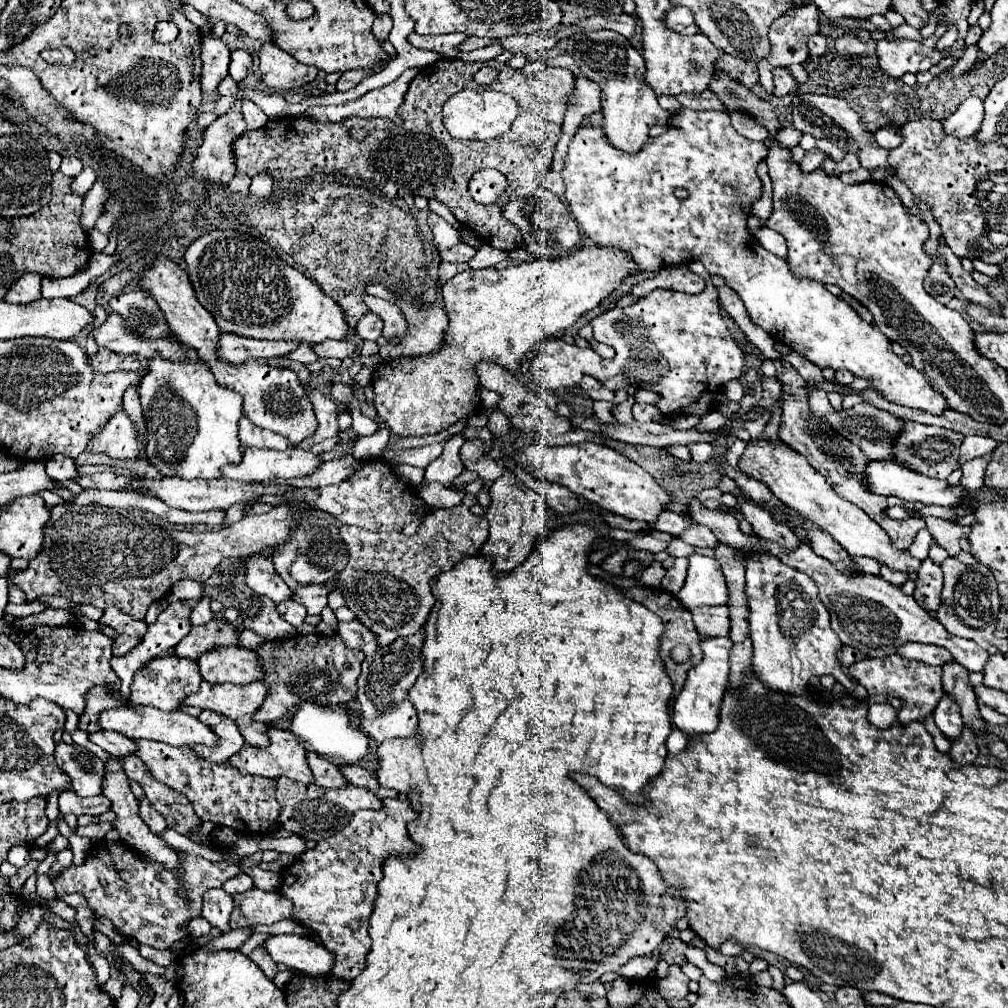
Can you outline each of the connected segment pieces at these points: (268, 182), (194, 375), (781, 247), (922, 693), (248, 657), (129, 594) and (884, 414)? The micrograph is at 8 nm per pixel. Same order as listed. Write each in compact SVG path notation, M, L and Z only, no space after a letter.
M262 173L262 175L256 175L252 179L252 185L250 185L250 199L254 201L264 201L270 193L272 193L272 177Z
M152 357L148 359L148 373L144 375L140 387L138 387L138 393L140 393L140 399L142 399L142 409L144 409L144 425L146 425L146 441L148 441L148 449L146 449L146 455L148 455L148 461L166 477L184 477L184 479L214 479L214 477L220 477L220 467L226 465L226 463L238 463L242 459L242 449L240 449L240 441L238 441L238 419L242 417L242 395L238 395L236 391L220 385L210 367L206 367L204 361L168 361L168 359L162 359L162 357Z
M760 227L756 231L756 239L762 243L762 247L766 247L768 251L774 251L776 255L788 255L788 247L786 247L786 239L778 233L772 231L770 227Z
M890 655L882 659L866 659L860 663L850 665L850 675L868 691L868 695L888 695L898 697L904 701L902 711L898 713L900 723L918 721L920 717L926 717L932 713L938 705L938 699L942 697L942 667L932 667L926 663L902 659L900 655Z
M214 647L198 657L198 667L208 683L246 685L262 679L262 661L244 647Z
M54 505L50 507L50 521L44 527L42 551L30 561L28 569L12 571L8 579L14 585L18 585L26 593L28 599L34 599L38 595L58 595L58 597L66 597L68 601L76 605L90 603L100 609L114 605L126 615L130 615L132 619L144 619L148 607L154 601L166 599L166 595L170 593L176 581L194 579L194 581L204 583L214 573L214 567L222 559L248 557L248 555L260 553L264 547L284 543L288 539L290 527L296 527L298 519L300 519L298 511L292 511L292 507L288 505L278 505L264 515L242 517L238 523L224 527L220 531L192 533L192 531L178 531L178 529L166 529L166 527L154 525L146 517L140 517L140 513L136 511L98 507L98 505L92 505L92 511L90 511L84 507Z
M814 389L814 393L810 395L810 415L824 419L832 431L840 433L844 439L854 441L862 449L862 453L866 453L868 459L892 459L890 455L892 455L894 447L890 447L890 445L894 445L894 441L898 439L898 435L904 427L904 421L900 417L896 417L884 409L878 409L870 403L858 403L852 409L836 411L830 405L828 395L822 389Z

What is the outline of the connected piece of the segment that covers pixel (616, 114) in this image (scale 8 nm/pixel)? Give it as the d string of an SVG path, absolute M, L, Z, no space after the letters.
M578 31L566 39L566 51L580 65L580 71L602 87L604 131L610 143L622 151L640 151L648 139L652 125L666 125L670 113L656 101L654 89L646 85L644 57L630 45L630 41L616 31Z

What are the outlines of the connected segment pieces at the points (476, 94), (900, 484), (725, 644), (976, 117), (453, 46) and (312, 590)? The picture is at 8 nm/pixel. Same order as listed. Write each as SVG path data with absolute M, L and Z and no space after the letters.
M466 89L466 91L454 93L444 103L444 127L448 129L450 135L460 139L476 139L476 141L496 139L510 129L510 125L514 123L520 111L522 107L516 103L516 99L512 99L506 93L498 93L492 89L484 89L484 91Z
M870 461L864 467L864 479L866 489L876 495L894 495L904 501L920 501L924 505L942 505L942 507L956 507L960 499L964 497L962 487L948 487L946 481L916 473L912 469L906 469L894 461Z
M700 637L702 661L688 671L684 689L674 699L674 705L672 705L672 723L686 735L710 733L718 727L718 711L720 711L722 695L728 685L732 645L734 641L730 637Z
M970 97L958 107L956 113L942 119L940 123L942 123L946 135L952 135L956 139L968 139L978 131L980 123L982 123L982 115L984 115L982 99Z
M410 33L408 43L416 49L432 49L438 51L442 57L458 57L460 43L466 39L464 33L448 33L448 35L418 35Z
M306 585L294 591L294 601L302 603L308 609L308 615L319 615L328 605L327 589L324 585Z

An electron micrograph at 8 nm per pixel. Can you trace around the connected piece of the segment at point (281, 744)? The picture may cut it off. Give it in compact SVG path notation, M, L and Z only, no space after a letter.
M276 727L268 729L268 737L270 737L268 747L244 745L238 753L234 753L230 757L230 765L236 767L242 775L262 775L262 777L270 777L270 779L276 779L276 777L284 775L284 777L294 779L294 781L312 783L310 767L306 763L306 747L290 731L282 731L282 729L276 729Z

